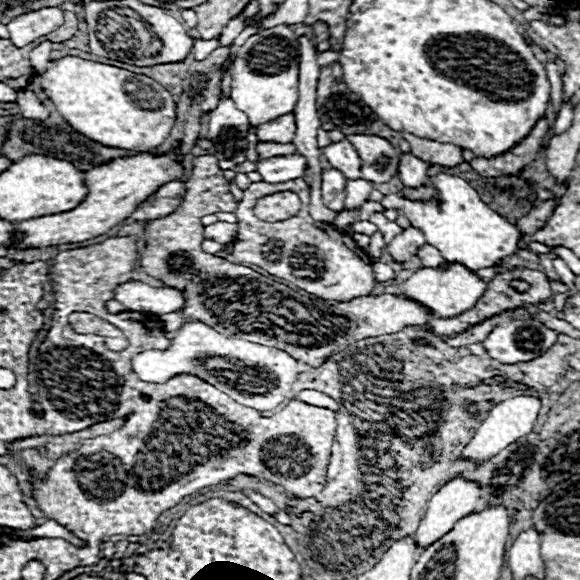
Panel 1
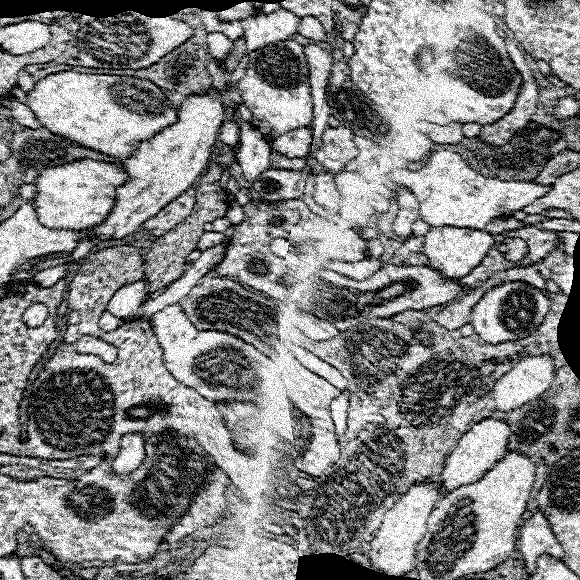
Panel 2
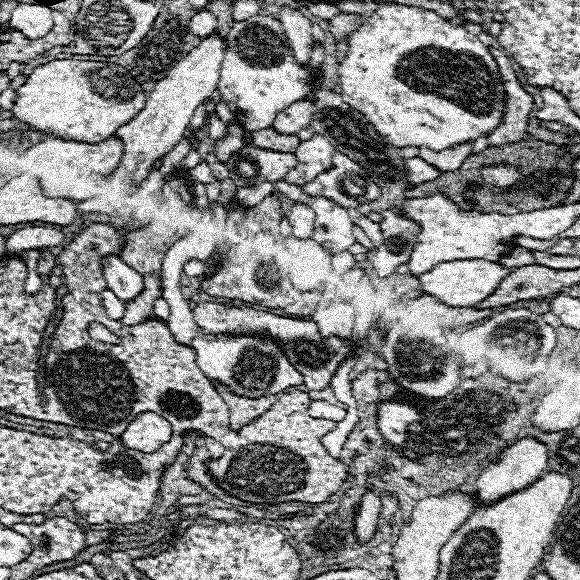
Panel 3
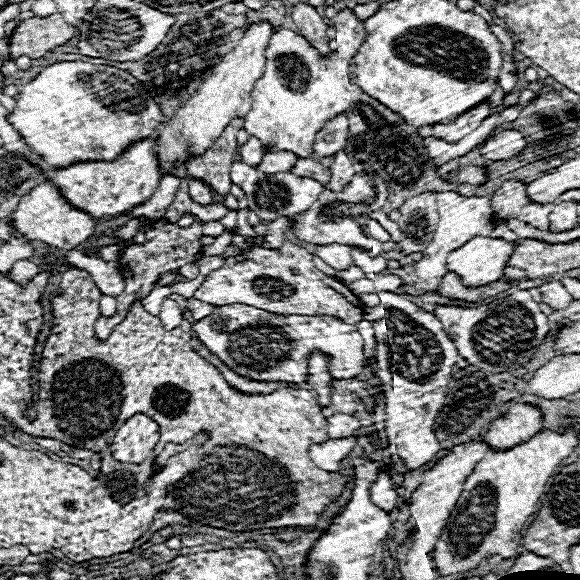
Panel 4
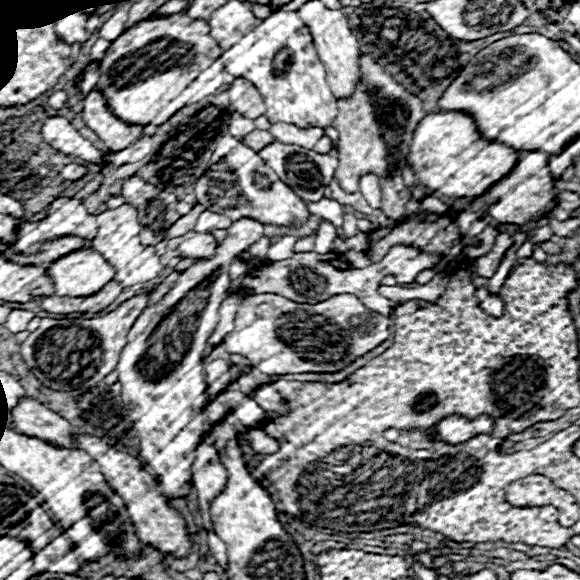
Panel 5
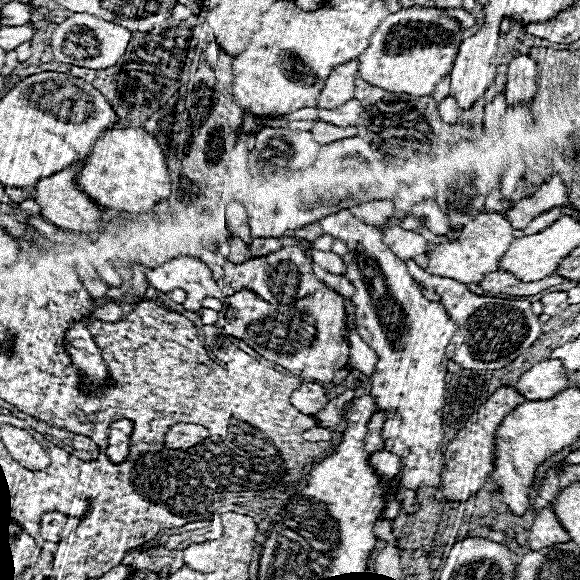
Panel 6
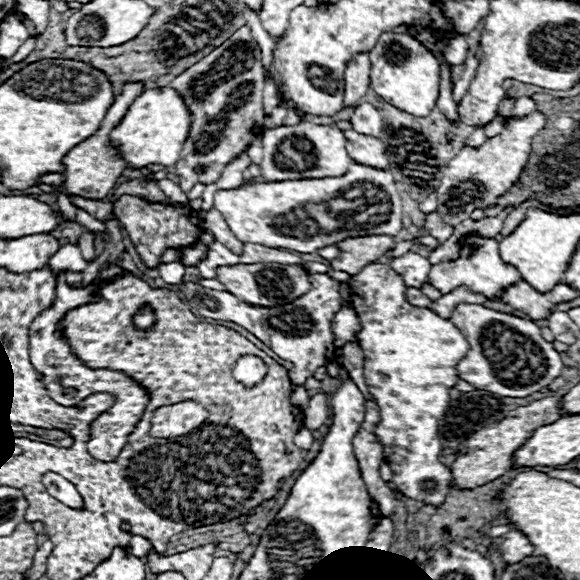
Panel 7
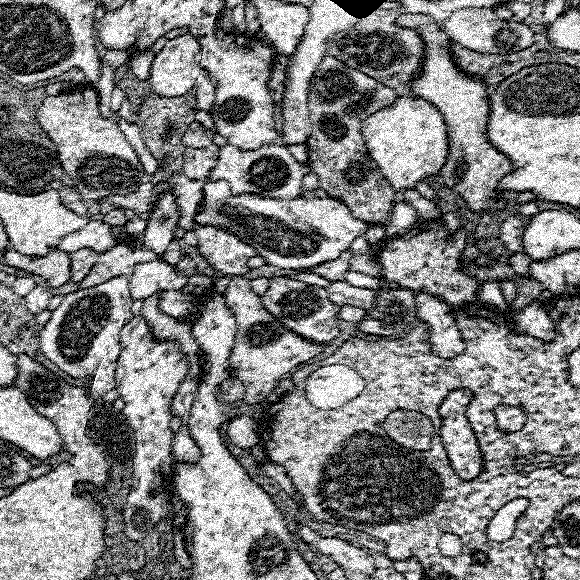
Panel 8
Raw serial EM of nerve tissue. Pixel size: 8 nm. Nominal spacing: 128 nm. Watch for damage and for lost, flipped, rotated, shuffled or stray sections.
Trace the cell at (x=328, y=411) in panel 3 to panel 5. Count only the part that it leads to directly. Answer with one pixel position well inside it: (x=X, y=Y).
(x=245, y=409)

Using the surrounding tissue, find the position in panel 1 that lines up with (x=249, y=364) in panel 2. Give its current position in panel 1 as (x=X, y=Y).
(x=274, y=364)

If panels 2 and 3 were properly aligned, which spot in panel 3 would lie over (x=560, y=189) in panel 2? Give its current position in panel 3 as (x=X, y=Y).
(x=570, y=226)

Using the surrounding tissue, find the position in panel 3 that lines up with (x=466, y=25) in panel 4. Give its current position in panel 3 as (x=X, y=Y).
(x=459, y=49)

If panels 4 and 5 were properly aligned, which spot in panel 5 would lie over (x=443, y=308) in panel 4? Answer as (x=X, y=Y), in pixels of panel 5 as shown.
(x=128, y=316)

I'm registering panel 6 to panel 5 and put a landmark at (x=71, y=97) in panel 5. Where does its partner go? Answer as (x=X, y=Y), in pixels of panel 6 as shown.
(x=503, y=44)

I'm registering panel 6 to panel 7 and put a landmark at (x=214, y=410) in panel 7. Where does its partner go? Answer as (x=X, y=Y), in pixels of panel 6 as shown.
(x=213, y=428)

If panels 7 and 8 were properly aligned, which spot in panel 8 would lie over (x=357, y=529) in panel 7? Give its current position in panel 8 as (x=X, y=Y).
(x=201, y=549)

